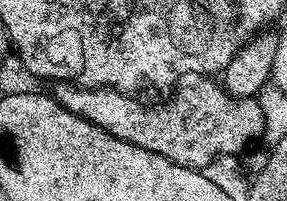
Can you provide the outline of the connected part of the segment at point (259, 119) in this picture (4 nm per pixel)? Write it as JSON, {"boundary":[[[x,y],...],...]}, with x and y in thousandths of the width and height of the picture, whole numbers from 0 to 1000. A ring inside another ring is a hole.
{"boundary":[[[700,378],[655,418],[631,418],[599,453],[603,488],[578,498],[564,527],[502,527],[488,483],[432,468],[422,448],[310,448],[300,428],[251,428],[244,408],[202,408],[192,428],[192,483],[233,557],[261,557],[289,597],[387,657],[387,677],[415,677],[415,697],[443,697],[443,716],[470,716],[484,736],[512,736],[512,756],[540,756],[540,776],[582,776],[596,816],[648,826],[669,846],[711,851],[735,796],[767,766],[836,771],[899,682],[923,657],[916,537],[895,488],[826,488],[784,453],[767,403],[739,408],[728,378]]]}

